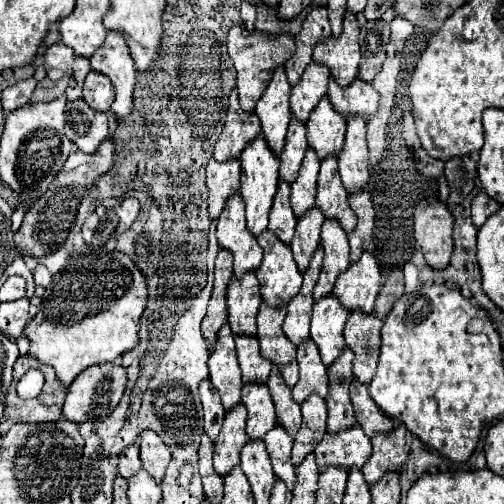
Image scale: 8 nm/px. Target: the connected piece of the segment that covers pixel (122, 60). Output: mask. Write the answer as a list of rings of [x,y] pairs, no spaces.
[[[108,32],[104,46],[94,52],[90,64],[92,70],[104,72],[104,76],[112,80],[112,86],[116,90],[116,100],[110,108],[110,116],[116,120],[130,116],[134,106],[132,94],[136,84],[136,70],[128,46],[124,44],[124,38],[118,32]]]

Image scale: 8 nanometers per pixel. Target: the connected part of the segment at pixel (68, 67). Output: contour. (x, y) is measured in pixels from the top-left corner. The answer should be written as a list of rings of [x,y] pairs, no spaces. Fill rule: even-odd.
[[[58,42],[58,44],[48,46],[44,52],[46,76],[54,82],[58,82],[62,78],[70,78],[74,74],[74,70],[72,70],[74,60],[76,60],[76,54],[66,44]]]

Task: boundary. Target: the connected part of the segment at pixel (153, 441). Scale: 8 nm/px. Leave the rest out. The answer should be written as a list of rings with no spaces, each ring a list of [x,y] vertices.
[[[144,430],[140,434],[140,458],[142,468],[160,484],[170,464],[170,448],[160,440],[160,436],[152,430]]]

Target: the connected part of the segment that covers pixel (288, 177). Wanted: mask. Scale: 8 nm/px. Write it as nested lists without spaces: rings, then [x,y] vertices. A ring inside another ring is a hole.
[[[292,116],[288,134],[286,134],[286,142],[280,152],[280,180],[288,182],[288,184],[292,184],[296,180],[306,148],[308,148],[306,124],[300,120],[294,120],[294,116]]]

